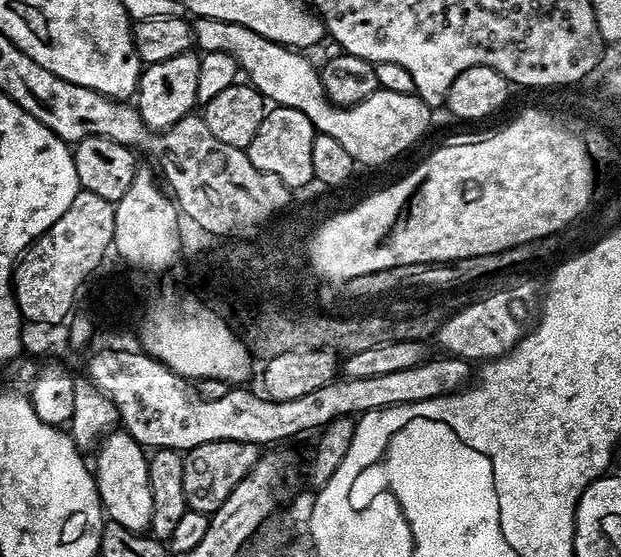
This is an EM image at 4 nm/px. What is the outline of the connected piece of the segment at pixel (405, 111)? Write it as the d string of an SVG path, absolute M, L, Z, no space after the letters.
M201 16L193 19L191 26L195 47L201 53L230 54L236 59L252 87L264 95L265 101L281 108L302 110L302 114L310 118L317 133L330 134L330 138L337 140L357 165L384 164L387 160L402 155L415 140L423 138L424 131L432 120L433 113L420 101L419 96L394 94L394 90L385 88L380 88L357 104L333 104L322 86L317 65L312 65L304 57L307 55L303 51L254 34L254 30L241 24L218 18Z

